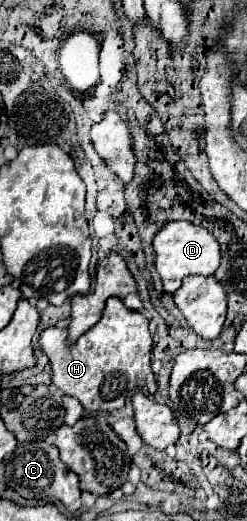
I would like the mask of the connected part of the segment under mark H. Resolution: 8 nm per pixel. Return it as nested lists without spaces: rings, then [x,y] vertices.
[[[109,298],[101,320],[89,328],[73,346],[63,342],[65,330],[47,328],[39,336],[39,346],[49,358],[53,368],[53,384],[67,396],[77,398],[87,412],[117,410],[125,406],[131,392],[141,390],[143,394],[155,394],[157,382],[151,372],[151,346],[153,338],[149,332],[149,320],[137,310],[129,310],[119,298]]]

